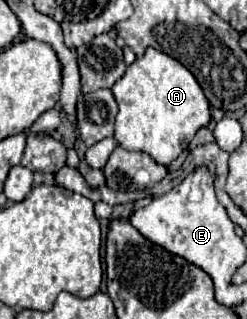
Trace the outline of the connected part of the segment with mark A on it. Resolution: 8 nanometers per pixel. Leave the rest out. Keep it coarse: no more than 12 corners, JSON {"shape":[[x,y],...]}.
{"shape":[[153,47],[111,87],[115,141],[161,165],[211,121],[179,61]]}

